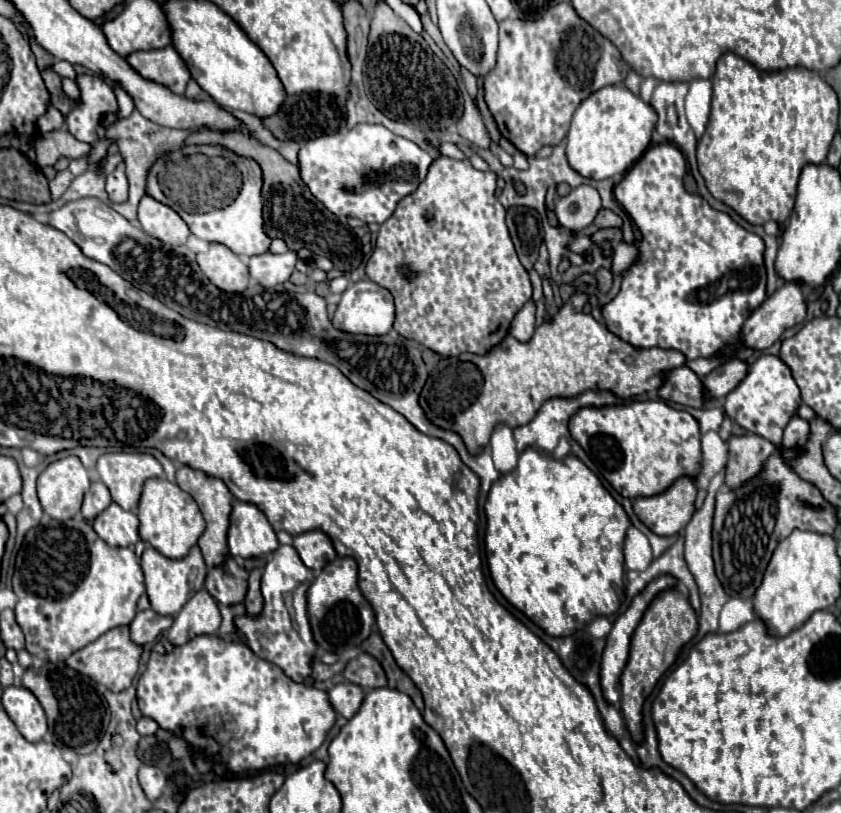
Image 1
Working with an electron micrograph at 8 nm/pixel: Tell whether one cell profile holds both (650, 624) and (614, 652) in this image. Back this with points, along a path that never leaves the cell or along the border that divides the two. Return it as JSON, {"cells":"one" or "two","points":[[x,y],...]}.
{"cells":"two","points":[[619,705],[621,673],[627,664],[631,637],[637,625],[641,622],[649,603],[661,591],[679,587]]}

